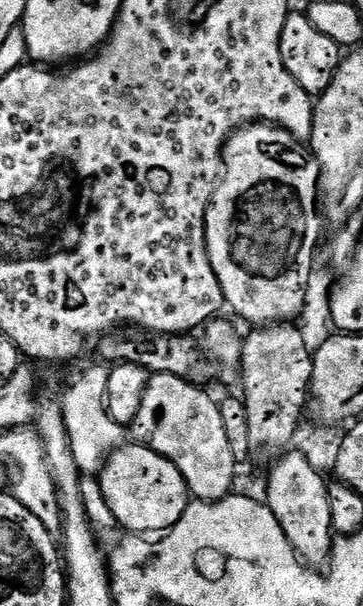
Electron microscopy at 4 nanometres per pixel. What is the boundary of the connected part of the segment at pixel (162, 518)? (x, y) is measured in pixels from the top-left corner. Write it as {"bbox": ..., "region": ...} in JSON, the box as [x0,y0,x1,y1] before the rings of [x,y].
{"bbox":[99,443,191,535],"region":[[[125,443],[114,450],[100,468],[99,480],[109,509],[130,534],[154,535],[171,530],[191,502],[187,482],[177,465],[143,444]]]}

